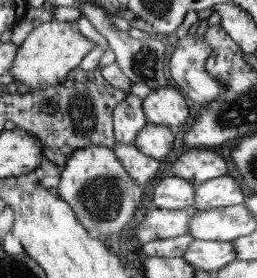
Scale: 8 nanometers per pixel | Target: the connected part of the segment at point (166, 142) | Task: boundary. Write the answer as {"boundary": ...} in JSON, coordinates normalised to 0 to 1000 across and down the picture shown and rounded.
{"boundary":[[[572,442],[533,482],[521,518],[556,554],[619,576],[665,543],[677,500],[681,486],[665,464]]]}

